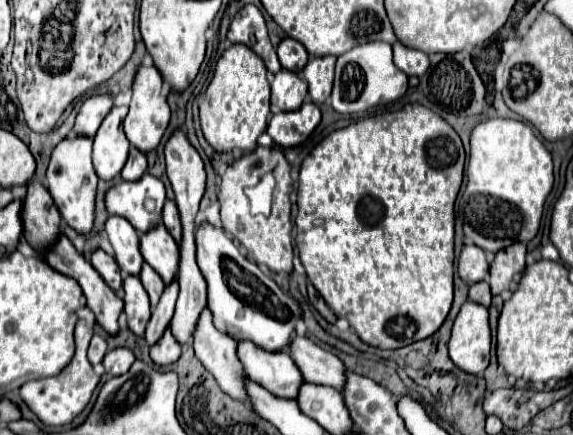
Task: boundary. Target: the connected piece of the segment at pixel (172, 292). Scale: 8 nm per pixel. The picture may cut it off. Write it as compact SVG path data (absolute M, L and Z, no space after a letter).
M173 278L173 284L167 284L163 294L161 294L161 300L159 304L155 306L153 314L151 314L151 320L147 324L147 330L145 330L145 338L149 342L149 346L153 346L163 330L169 326L171 318L173 318L173 310L175 310L175 300L177 300L177 294L179 294L179 284L177 284L177 278Z

